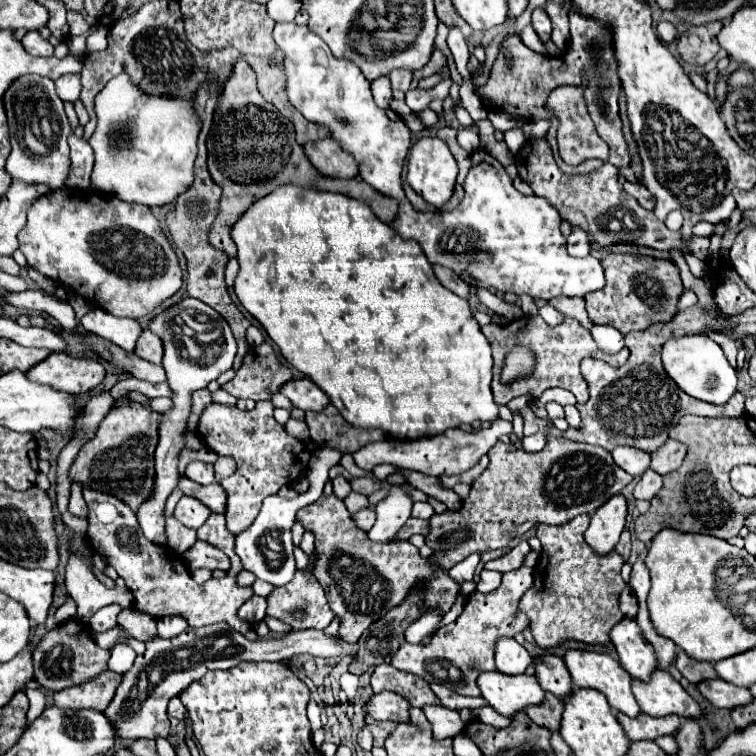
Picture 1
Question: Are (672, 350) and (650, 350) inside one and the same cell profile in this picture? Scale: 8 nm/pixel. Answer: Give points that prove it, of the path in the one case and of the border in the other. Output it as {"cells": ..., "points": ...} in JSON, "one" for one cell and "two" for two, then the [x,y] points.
{"cells":"two","points":[[705,331],[703,333],[684,334],[669,339],[661,349],[661,361],[668,376],[686,394],[698,399]]}

